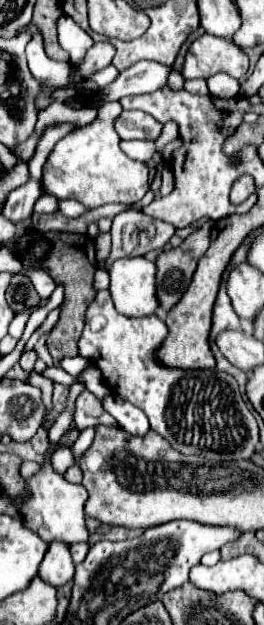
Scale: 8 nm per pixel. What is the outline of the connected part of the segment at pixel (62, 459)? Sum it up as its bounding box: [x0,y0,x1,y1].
[51,449,75,475]

